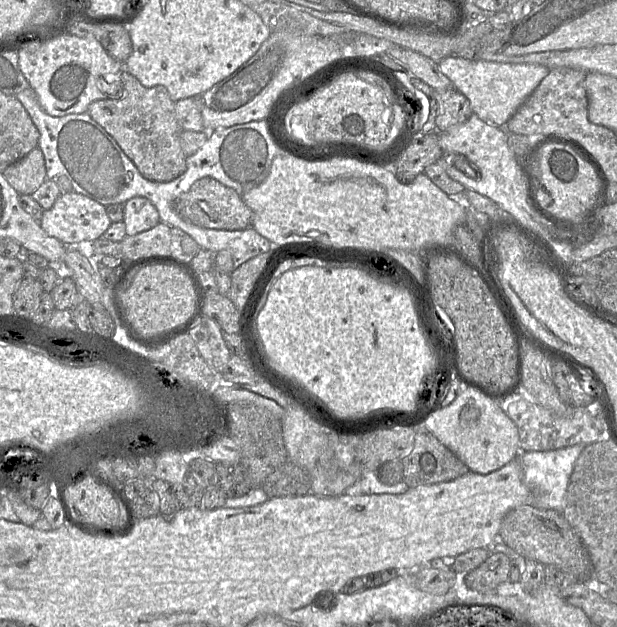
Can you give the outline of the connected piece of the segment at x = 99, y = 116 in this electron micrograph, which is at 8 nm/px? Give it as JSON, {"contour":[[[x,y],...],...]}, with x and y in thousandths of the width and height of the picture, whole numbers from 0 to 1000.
{"contour":[[[204,112],[194,118],[198,155],[149,163],[144,185],[177,212],[229,279],[245,289],[274,290],[301,271],[301,247],[292,230],[295,206],[285,190],[284,163],[263,137],[233,139]]]}

